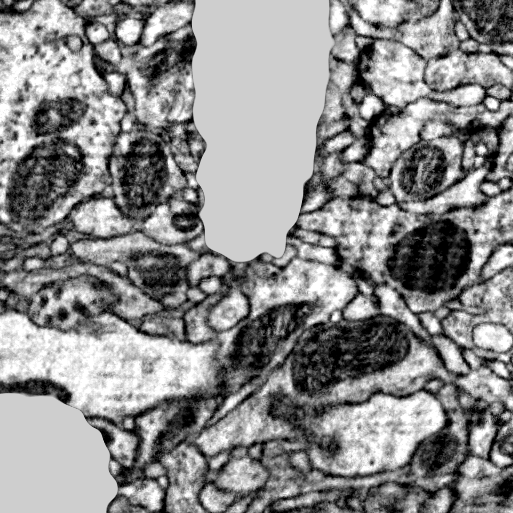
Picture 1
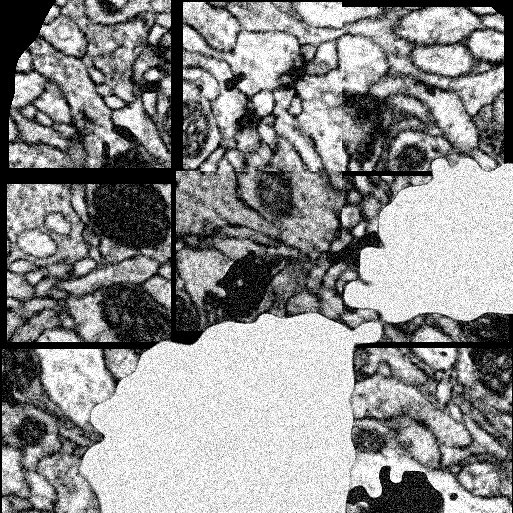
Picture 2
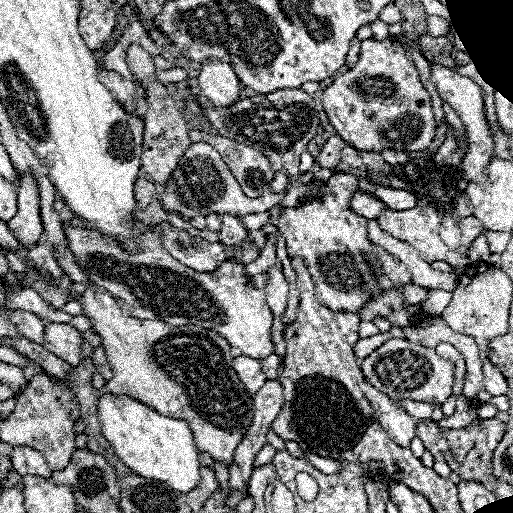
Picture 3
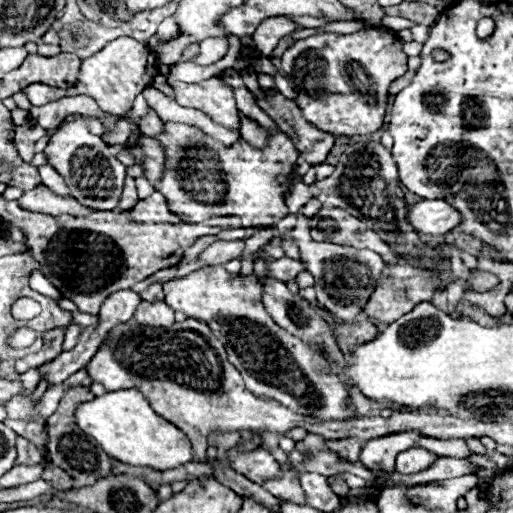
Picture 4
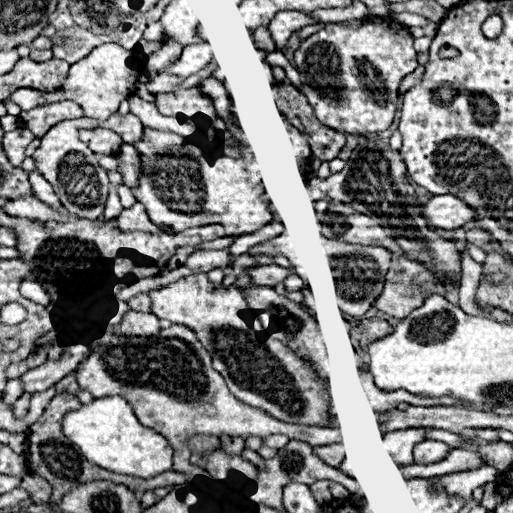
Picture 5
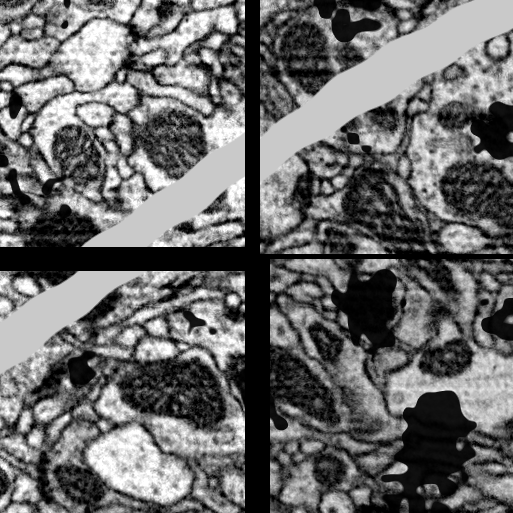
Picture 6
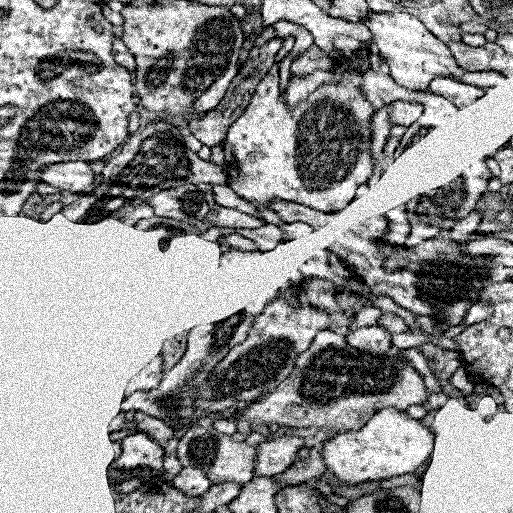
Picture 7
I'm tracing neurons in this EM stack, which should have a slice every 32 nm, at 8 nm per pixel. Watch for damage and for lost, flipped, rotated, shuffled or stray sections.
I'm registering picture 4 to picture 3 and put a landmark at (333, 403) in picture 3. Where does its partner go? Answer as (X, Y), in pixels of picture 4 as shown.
(90, 249)

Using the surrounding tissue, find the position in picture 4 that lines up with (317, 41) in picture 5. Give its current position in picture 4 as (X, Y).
(305, 46)

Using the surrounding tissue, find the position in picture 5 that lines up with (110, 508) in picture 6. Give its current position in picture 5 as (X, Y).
(91, 481)

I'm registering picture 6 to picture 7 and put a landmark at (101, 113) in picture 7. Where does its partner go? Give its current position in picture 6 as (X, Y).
(439, 169)

